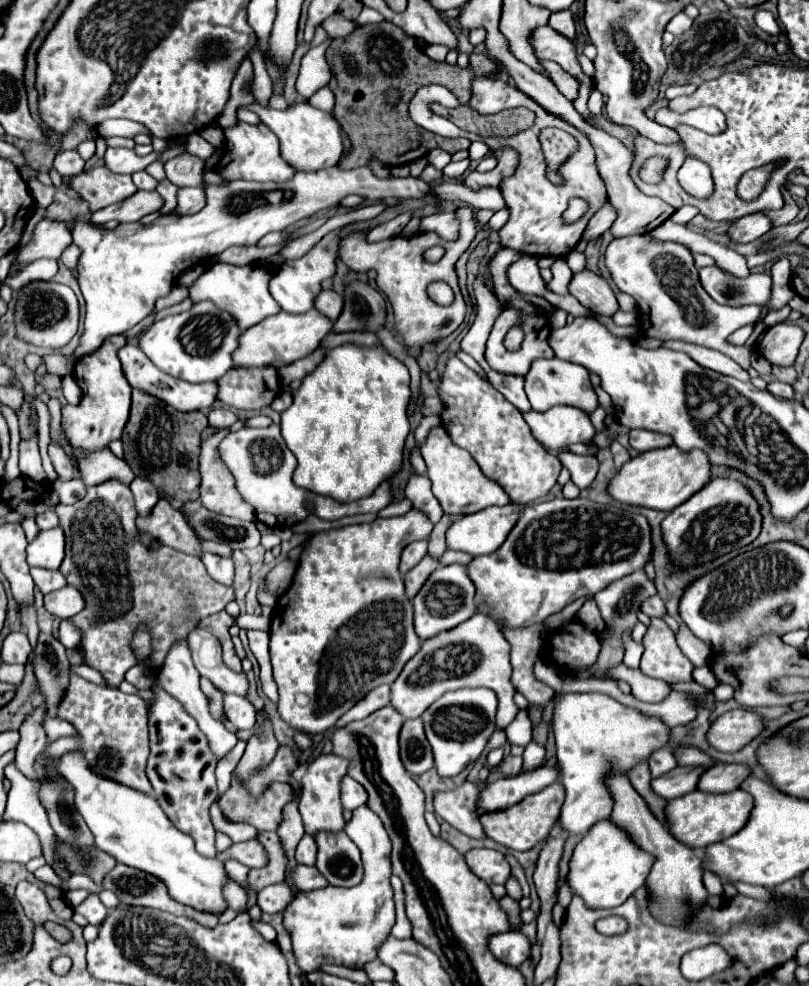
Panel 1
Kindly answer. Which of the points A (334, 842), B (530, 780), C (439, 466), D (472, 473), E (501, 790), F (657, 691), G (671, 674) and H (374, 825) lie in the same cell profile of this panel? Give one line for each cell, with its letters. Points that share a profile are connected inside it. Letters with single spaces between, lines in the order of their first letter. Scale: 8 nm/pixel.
A
B E
C D
F
G
H

